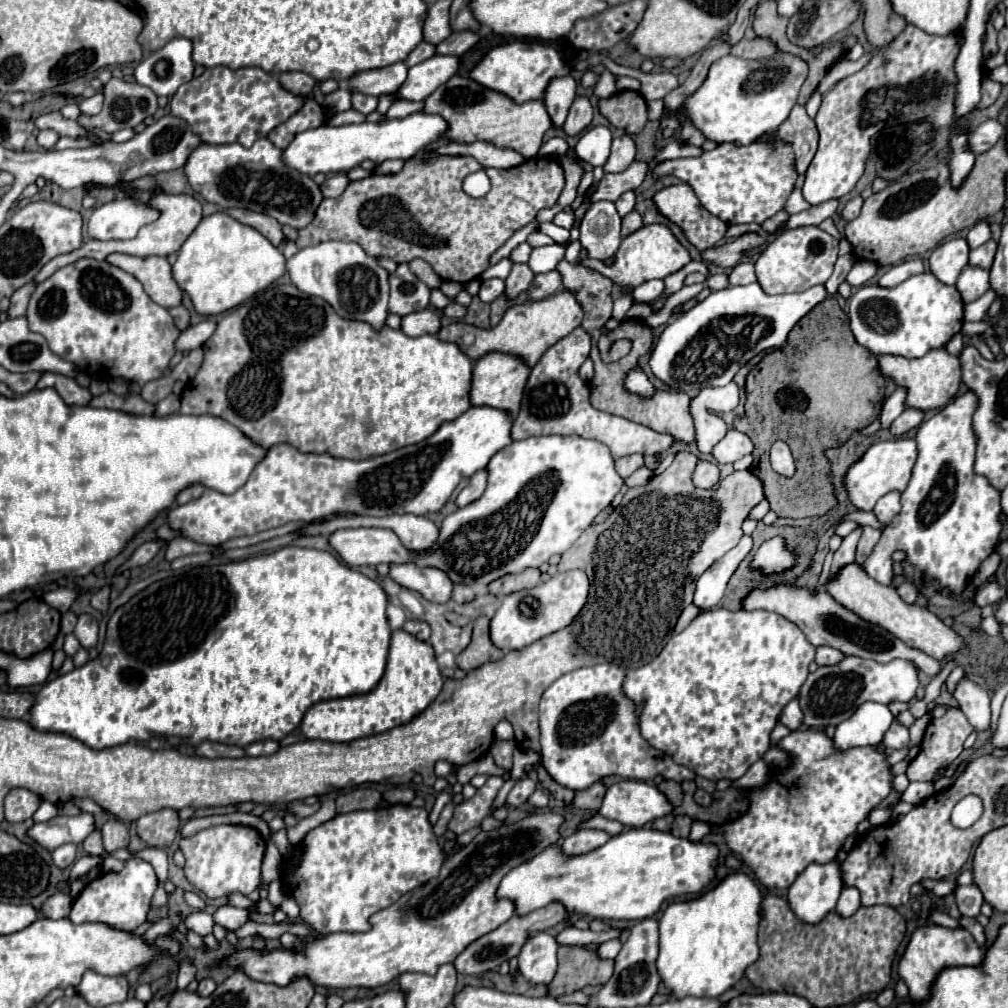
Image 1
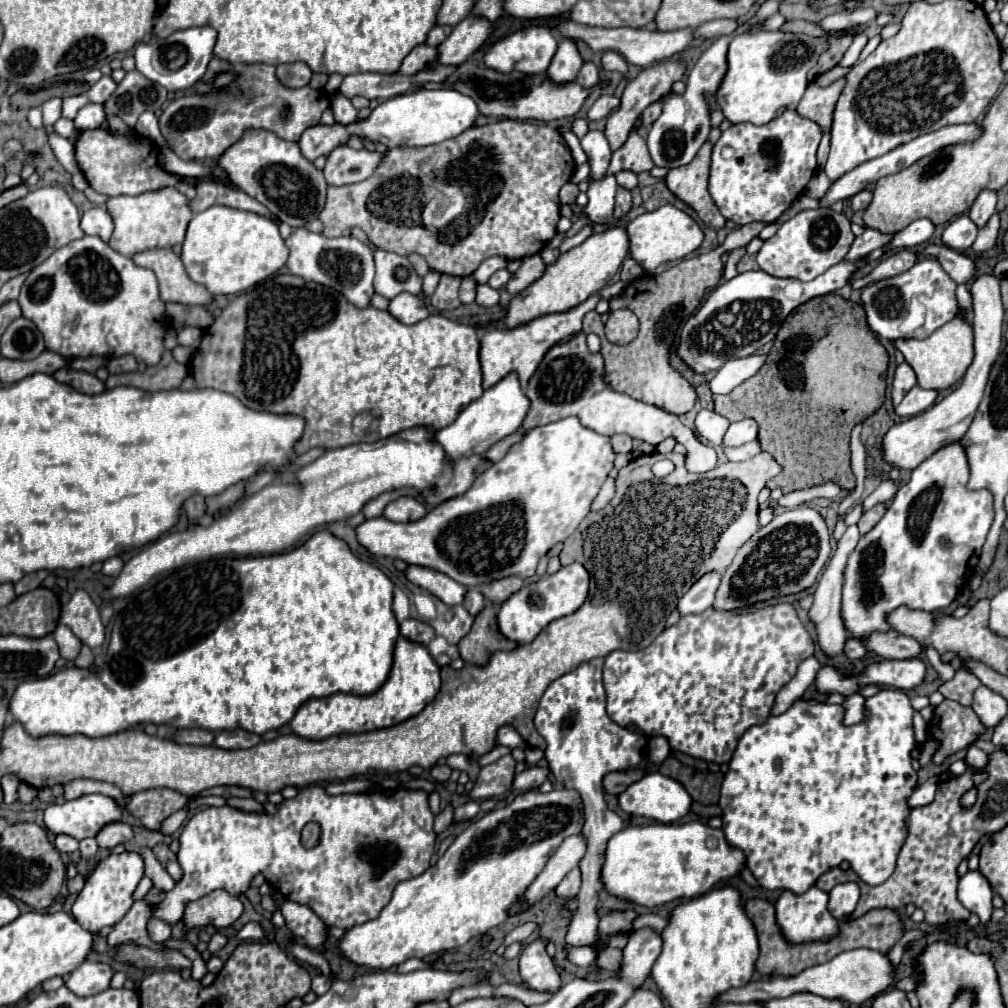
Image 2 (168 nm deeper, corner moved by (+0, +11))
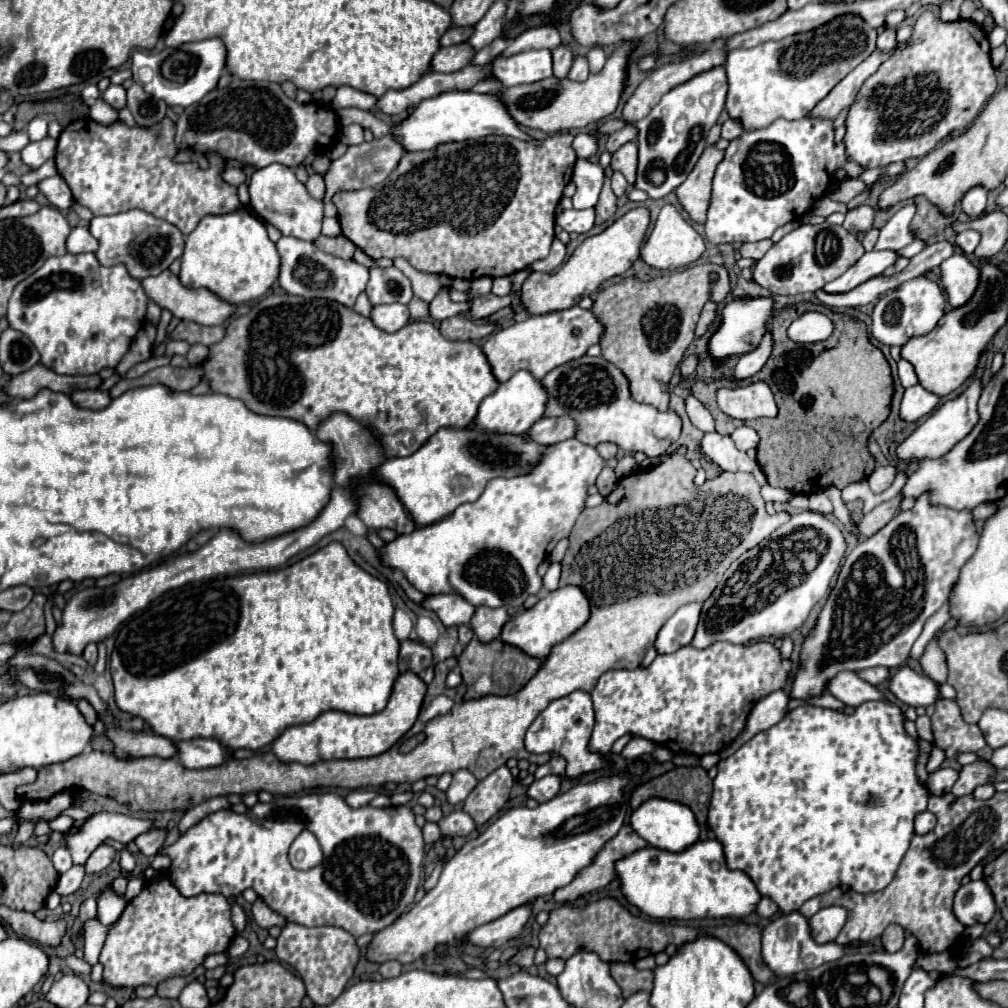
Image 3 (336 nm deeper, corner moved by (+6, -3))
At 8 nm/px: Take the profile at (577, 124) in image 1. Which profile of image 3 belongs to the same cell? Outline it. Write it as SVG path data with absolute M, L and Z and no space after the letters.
M575 56L573 60L573 66L569 70L569 78L571 80L587 80L589 76L589 66L587 66L587 58L585 56Z

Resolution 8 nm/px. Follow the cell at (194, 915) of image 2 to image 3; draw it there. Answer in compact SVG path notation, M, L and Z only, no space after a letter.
M161 872L157 878L145 882L143 890L141 890L131 902L127 902L127 906L125 906L123 914L119 916L119 920L109 928L107 938L105 938L105 944L103 944L103 950L101 950L101 954L99 954L99 962L101 962L101 966L103 966L103 982L109 984L109 986L113 986L113 988L137 988L137 986L153 986L153 988L157 988L161 982L165 982L165 980L169 980L169 978L191 974L197 966L203 964L205 956L225 952L225 950L229 948L233 936L235 936L235 928L233 928L233 922L231 922L231 904L227 902L227 898L225 898L223 894L199 894L199 896L189 896L189 898L185 898L185 896L175 888L175 884L171 884L169 874L167 874L167 872Z

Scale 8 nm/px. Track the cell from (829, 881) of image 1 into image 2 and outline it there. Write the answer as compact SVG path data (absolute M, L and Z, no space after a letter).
M815 884L805 894L793 894L793 892L785 890L775 904L777 922L783 930L783 936L795 944L813 942L813 940L827 940L827 938L835 936L839 930L839 922L833 918L827 904L829 904L829 894L823 892L821 888L817 888Z

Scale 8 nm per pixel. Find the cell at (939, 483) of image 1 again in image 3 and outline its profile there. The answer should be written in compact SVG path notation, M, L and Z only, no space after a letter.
M929 494L917 498L911 510L899 512L887 526L883 526L871 538L865 538L853 552L845 558L839 572L837 586L831 590L821 614L817 616L811 632L805 636L799 652L799 666L793 674L793 684L789 698L809 700L825 692L827 684L845 670L859 672L871 666L897 668L909 658L909 650L925 620L935 614L949 598L953 584L957 582L959 568L975 554L979 542L979 532L975 530L975 520L971 510L951 510L929 504Z

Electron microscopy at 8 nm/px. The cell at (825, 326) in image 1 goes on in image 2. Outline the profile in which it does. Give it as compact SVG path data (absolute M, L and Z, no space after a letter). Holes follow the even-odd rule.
M825 294L825 296L819 296L819 298L813 298L805 304L801 304L797 308L797 312L793 312L781 326L779 330L779 336L775 338L773 342L773 348L769 352L769 366L765 362L765 366L761 366L761 370L749 378L745 384L737 386L731 394L727 396L715 396L715 412L725 416L727 420L743 420L743 418L753 418L757 424L759 424L759 444L761 444L761 450L765 452L771 452L775 456L775 460L783 466L783 472L779 476L775 476L773 480L767 482L767 488L773 490L773 488L781 488L783 494L789 494L789 492L795 492L795 490L805 490L805 488L813 488L813 486L821 486L825 482L833 482L837 484L841 490L853 490L855 488L855 478L851 474L851 466L849 466L849 434L853 430L853 426L857 422L863 422L867 416L871 416L885 400L885 374L887 374L887 364L889 364L889 356L885 352L885 348L881 346L881 342L877 340L877 336L869 330L867 326L867 320L865 320L865 310L861 308L861 304L851 304L849 300L841 298L839 294ZM831 330L837 330L839 332L839 344L835 346L827 346L825 340L827 340L827 332Z

